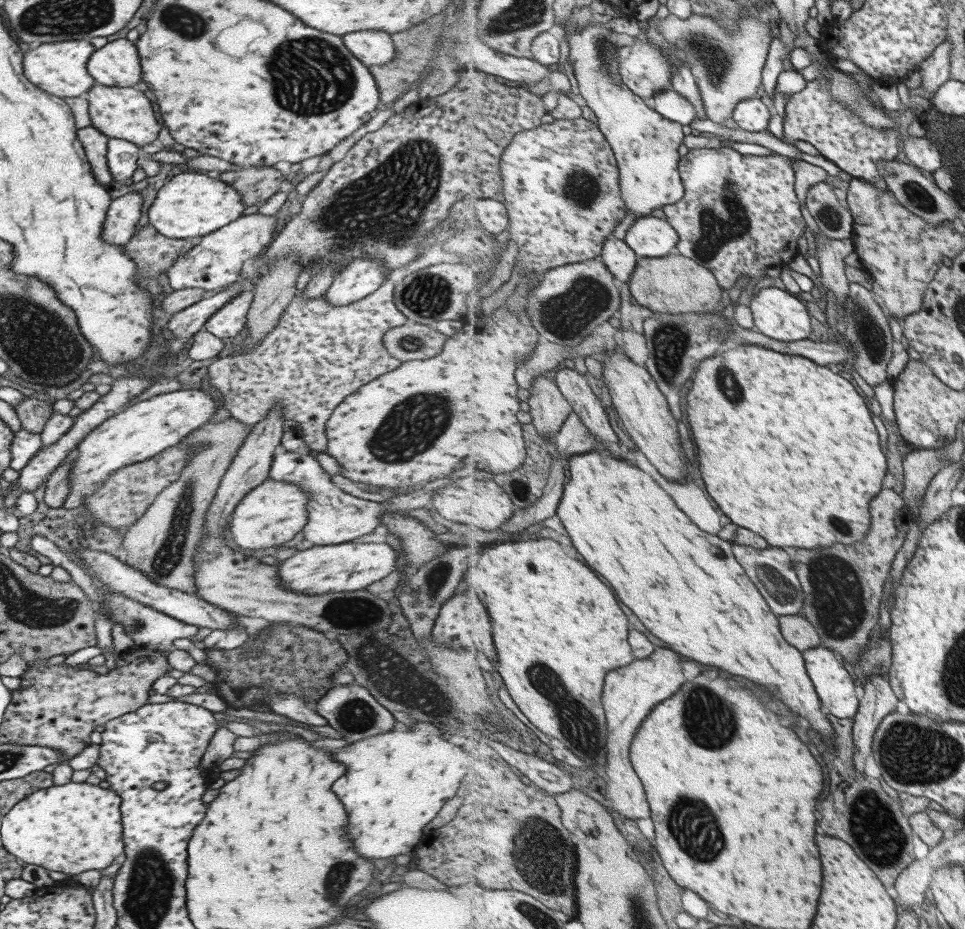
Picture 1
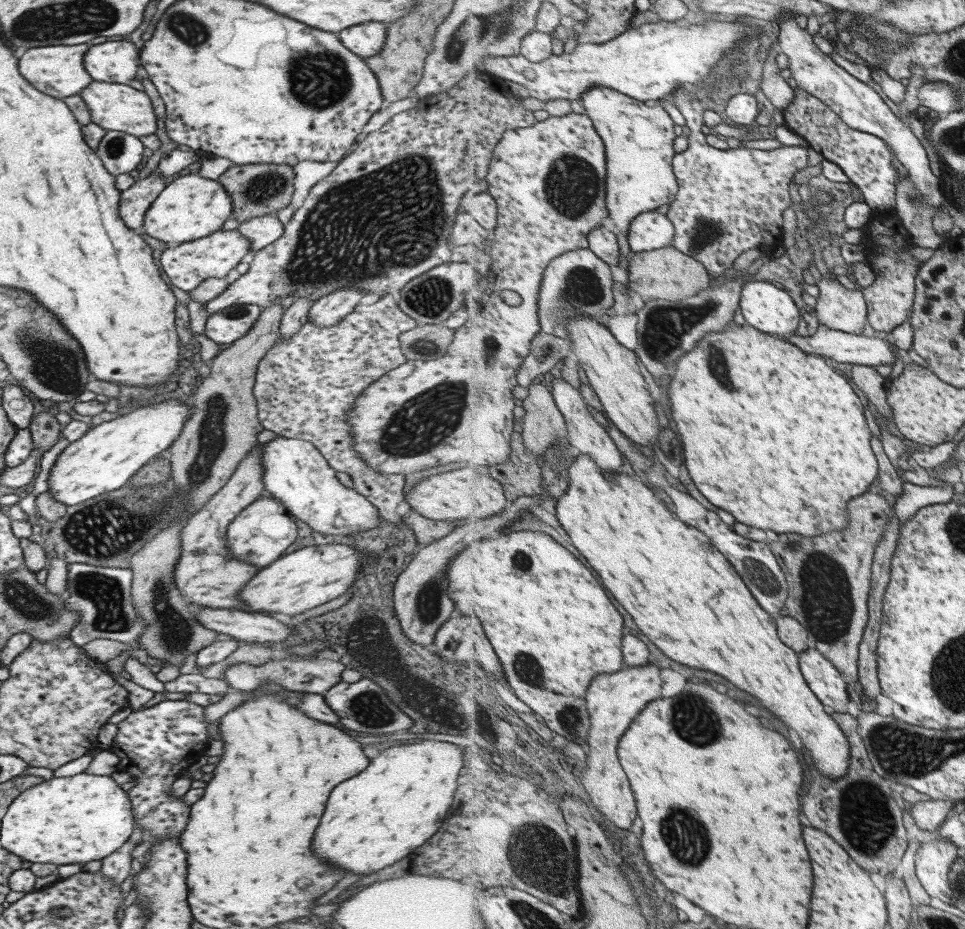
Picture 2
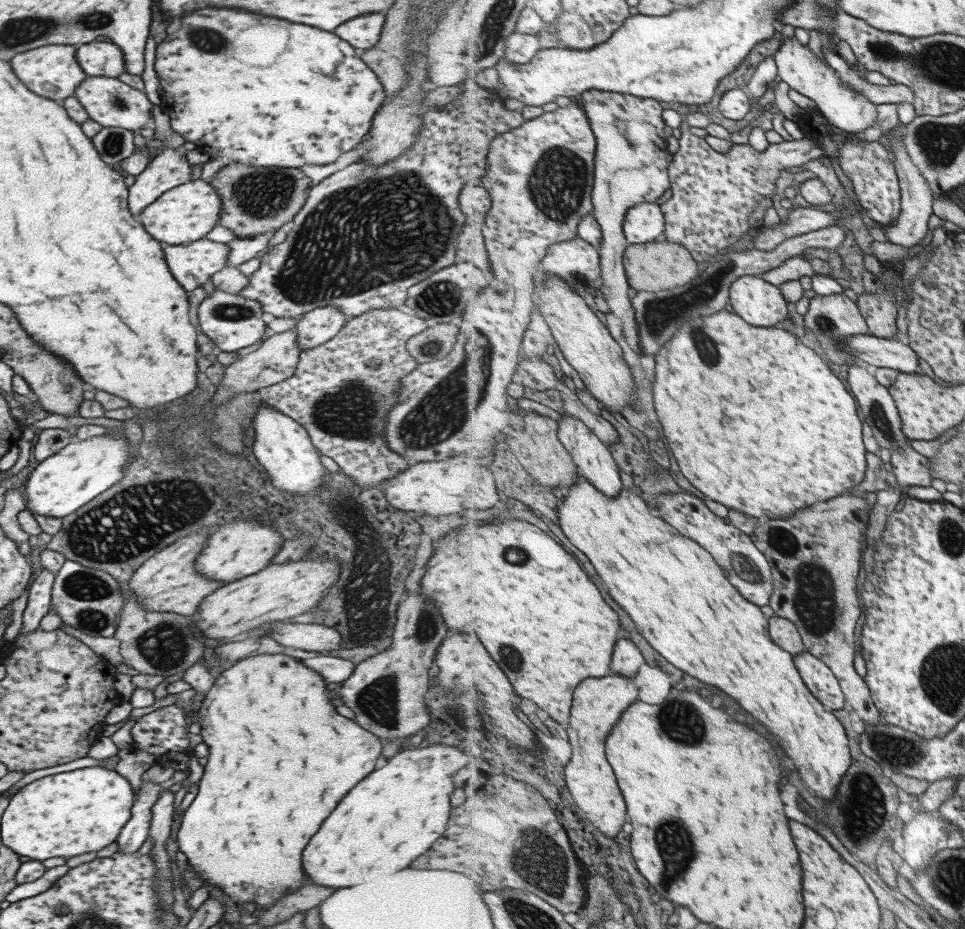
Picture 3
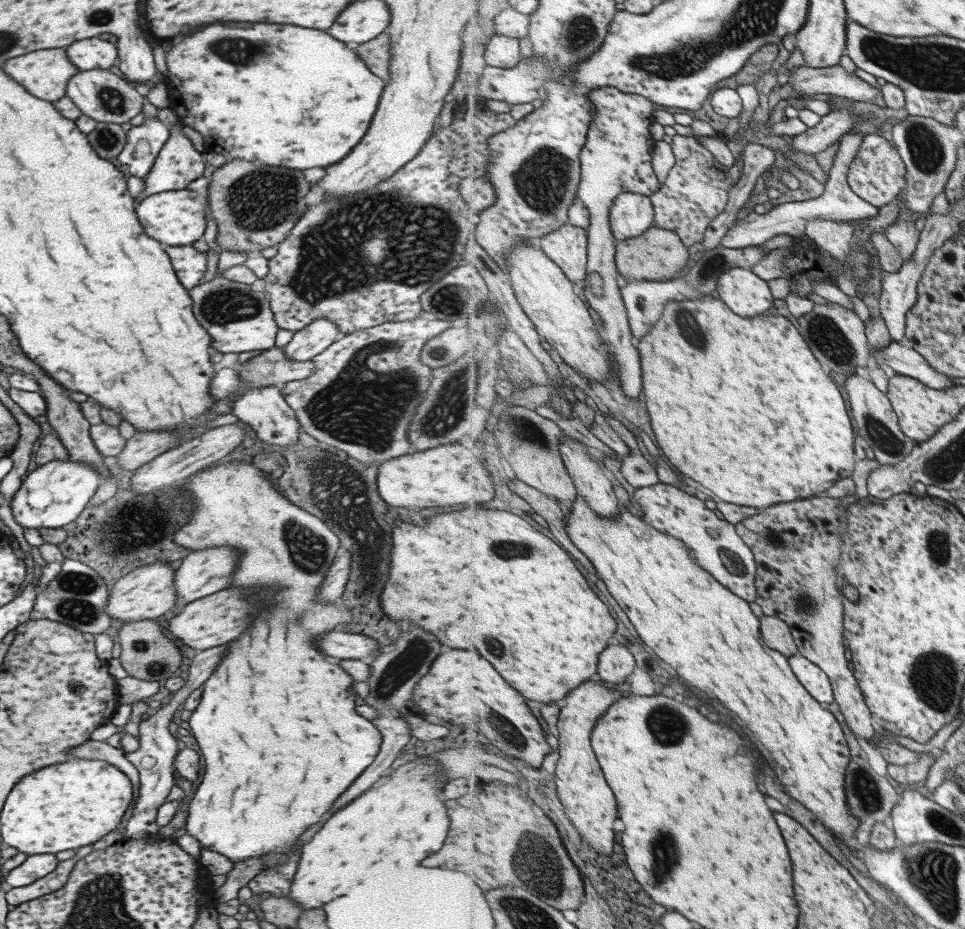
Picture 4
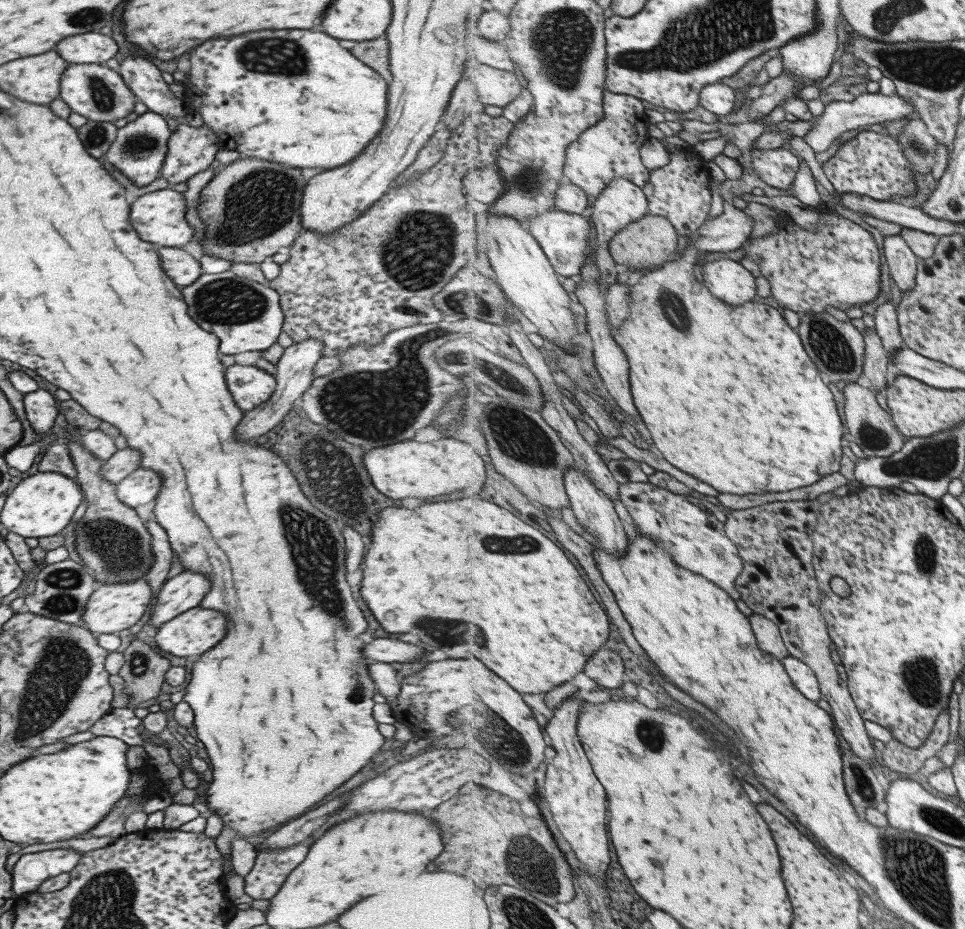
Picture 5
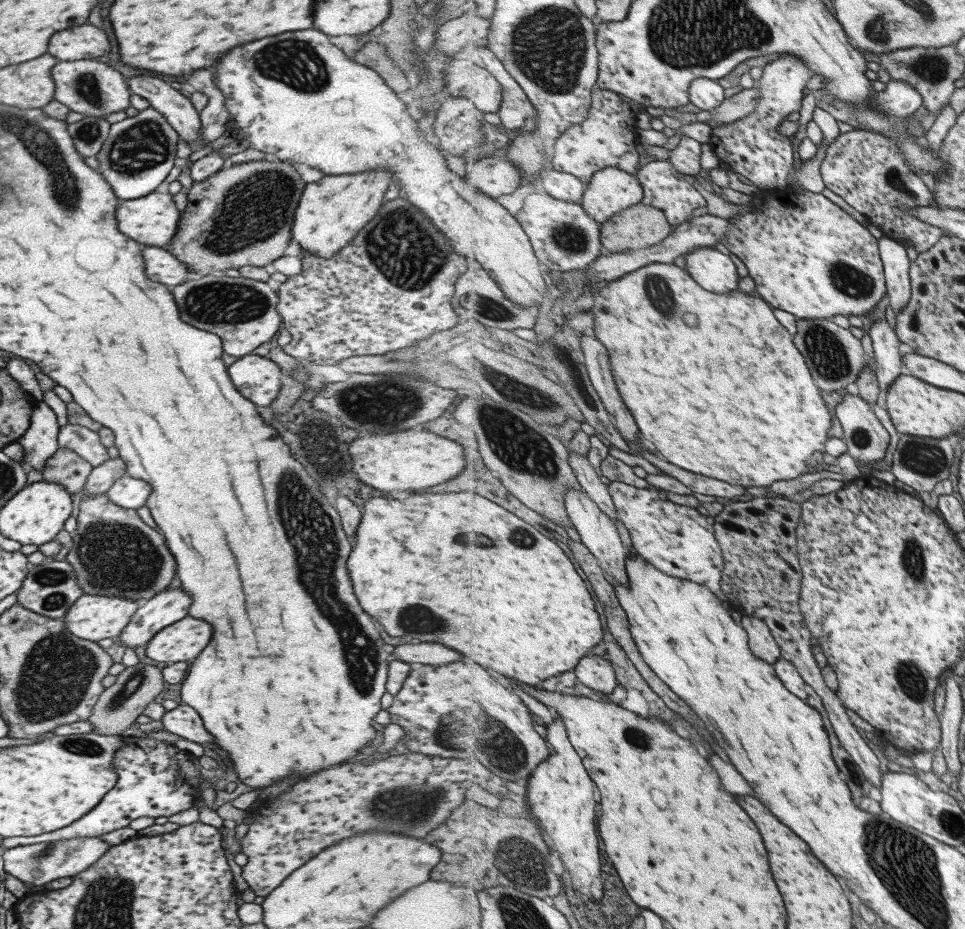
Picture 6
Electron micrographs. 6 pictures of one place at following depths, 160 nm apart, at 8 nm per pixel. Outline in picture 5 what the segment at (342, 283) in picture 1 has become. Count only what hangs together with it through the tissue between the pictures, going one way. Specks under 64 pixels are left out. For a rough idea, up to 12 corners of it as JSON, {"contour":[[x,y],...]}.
{"contour":[[319,339],[283,349],[273,394],[243,413],[236,438],[252,440],[285,420],[309,388]]}

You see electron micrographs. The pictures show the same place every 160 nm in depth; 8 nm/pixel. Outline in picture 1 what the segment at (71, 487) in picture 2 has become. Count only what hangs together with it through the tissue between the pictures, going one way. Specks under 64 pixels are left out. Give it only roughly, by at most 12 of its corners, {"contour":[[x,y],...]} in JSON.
{"contour":[[203,389],[135,402],[76,445],[63,509],[215,414]]}

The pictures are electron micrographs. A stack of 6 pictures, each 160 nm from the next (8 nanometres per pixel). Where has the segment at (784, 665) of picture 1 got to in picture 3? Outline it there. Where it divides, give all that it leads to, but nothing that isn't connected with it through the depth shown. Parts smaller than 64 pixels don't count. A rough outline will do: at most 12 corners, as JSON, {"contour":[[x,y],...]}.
{"contour":[[636,488],[559,526],[651,646],[777,736],[816,796],[854,761],[770,618]]}

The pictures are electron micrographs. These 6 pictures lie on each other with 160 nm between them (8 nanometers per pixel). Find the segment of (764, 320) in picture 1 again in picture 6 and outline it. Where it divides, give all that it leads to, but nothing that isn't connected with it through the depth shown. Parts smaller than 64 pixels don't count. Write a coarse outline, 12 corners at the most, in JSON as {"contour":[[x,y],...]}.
{"contour":[[711,247],[686,255],[685,270],[705,290],[739,289],[730,256]]}

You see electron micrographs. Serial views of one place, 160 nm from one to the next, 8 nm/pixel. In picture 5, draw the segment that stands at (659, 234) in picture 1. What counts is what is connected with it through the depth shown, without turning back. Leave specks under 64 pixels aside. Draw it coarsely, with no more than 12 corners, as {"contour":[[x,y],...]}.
{"contour":[[616,178],[589,207],[605,295],[618,269],[609,243],[650,212],[644,188]]}

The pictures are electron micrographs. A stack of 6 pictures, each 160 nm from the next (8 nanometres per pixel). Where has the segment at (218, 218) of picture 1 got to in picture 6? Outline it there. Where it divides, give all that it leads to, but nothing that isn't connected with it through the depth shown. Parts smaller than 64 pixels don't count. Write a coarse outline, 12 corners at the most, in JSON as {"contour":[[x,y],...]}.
{"contour":[[169,193],[117,201],[121,234],[141,246],[163,247],[180,212]]}

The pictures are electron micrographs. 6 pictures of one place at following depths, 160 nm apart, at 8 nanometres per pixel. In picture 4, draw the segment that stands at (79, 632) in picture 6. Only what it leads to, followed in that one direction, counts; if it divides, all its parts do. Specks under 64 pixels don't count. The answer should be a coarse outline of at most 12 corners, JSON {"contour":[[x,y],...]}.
{"contour":[[168,562],[134,568],[108,589],[110,619],[156,619],[178,604]]}

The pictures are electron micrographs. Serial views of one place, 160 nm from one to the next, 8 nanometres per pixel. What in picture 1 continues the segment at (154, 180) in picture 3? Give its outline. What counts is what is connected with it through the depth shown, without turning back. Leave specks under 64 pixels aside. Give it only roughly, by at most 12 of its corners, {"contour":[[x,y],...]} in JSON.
{"contour":[[141,195],[111,200],[102,224],[103,241],[129,242],[139,220]]}

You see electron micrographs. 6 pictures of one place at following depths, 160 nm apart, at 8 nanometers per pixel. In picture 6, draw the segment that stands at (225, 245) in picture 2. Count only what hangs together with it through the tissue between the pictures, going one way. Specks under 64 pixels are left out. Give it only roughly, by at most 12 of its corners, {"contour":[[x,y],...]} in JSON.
{"contour":[[144,246],[143,272],[170,288],[190,277],[166,248]]}

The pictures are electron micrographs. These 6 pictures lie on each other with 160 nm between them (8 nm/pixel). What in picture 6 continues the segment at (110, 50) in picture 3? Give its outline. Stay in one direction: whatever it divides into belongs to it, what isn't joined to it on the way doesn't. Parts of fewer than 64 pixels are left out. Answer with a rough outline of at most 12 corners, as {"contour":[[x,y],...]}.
{"contour":[[91,26],[55,32],[47,52],[58,61],[107,55],[107,36]]}

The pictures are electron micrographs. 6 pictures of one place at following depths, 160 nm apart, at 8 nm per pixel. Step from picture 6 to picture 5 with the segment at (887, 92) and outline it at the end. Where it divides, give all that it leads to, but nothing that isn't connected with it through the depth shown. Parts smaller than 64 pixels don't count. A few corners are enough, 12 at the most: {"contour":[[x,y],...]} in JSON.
{"contour":[[898,93],[831,101],[803,137],[815,153],[843,132],[914,117]]}

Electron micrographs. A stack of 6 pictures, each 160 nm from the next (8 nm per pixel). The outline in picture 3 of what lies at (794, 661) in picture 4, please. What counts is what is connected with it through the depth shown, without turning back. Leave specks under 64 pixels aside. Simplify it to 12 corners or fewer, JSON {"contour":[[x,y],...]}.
{"contour":[[805,650],[794,661],[827,710],[845,708],[842,683],[823,659]]}

